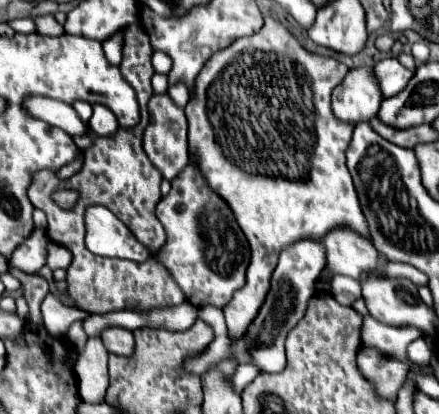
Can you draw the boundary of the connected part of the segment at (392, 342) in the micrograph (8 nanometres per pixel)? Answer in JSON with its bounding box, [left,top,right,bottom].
[361,314,422,369]

